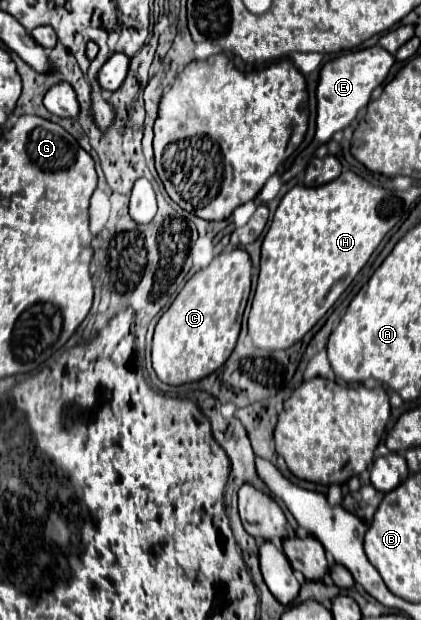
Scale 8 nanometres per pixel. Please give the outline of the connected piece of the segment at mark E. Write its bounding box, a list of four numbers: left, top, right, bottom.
[315,46,395,144]

